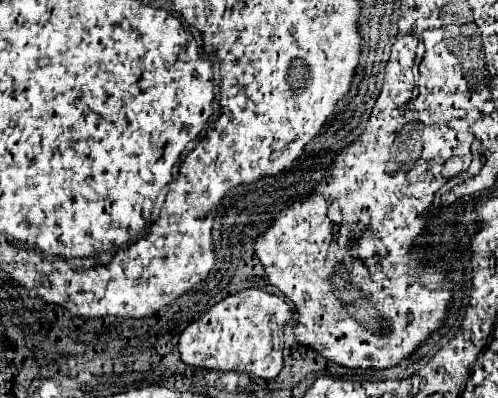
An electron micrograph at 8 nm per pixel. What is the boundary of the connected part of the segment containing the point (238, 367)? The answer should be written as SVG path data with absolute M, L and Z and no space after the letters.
M257 288L241 290L209 308L183 330L179 338L181 360L189 366L219 372L247 372L273 380L283 368L283 328L289 318L291 308L285 300Z

